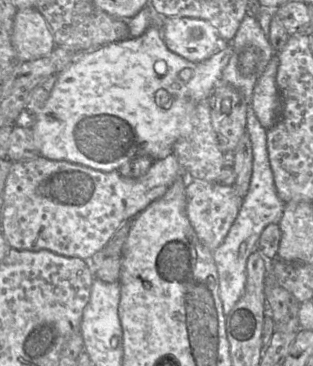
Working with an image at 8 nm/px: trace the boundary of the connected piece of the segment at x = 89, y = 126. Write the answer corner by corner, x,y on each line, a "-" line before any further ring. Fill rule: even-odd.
150,26
144,34
139,37
128,38
123,41
108,43
90,51
81,53
72,63
70,63
64,70
57,74
56,83
51,91
51,94
46,101
43,109
39,114
34,116
29,123
35,145
42,157
50,160
68,161
90,167
102,172
112,172
118,170
123,164
128,162
134,157
145,155
155,160
164,159
173,151
173,145
180,138
187,138
191,131
190,117
192,112
195,111
196,106
203,99
209,98
214,88
222,82
222,72
228,64
230,57
233,54
231,42
222,42
220,47
208,59
193,63
187,61
183,57
170,51
164,43
162,37
162,29
158,26
-
184,68
191,68
193,70
192,77
188,81
183,81
179,78
179,72

